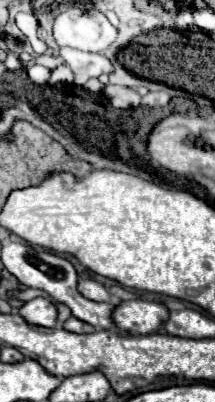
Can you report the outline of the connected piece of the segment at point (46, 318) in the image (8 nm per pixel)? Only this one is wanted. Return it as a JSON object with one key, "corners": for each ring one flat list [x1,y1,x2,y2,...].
{"corners":[[36,297,28,303,24,303,24,307,20,307,18,313,32,325,40,325,40,327,56,327,58,325,58,309,54,303,50,303,44,297]]}

